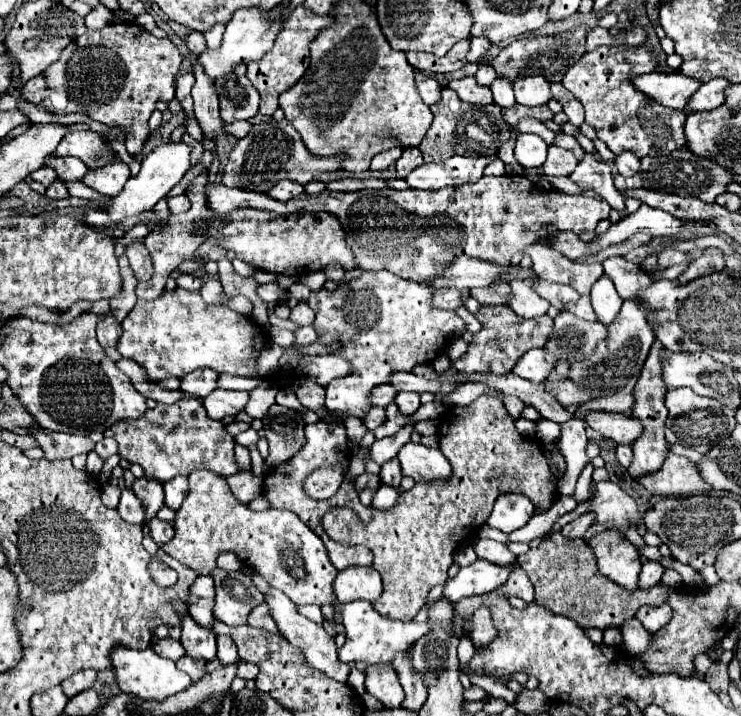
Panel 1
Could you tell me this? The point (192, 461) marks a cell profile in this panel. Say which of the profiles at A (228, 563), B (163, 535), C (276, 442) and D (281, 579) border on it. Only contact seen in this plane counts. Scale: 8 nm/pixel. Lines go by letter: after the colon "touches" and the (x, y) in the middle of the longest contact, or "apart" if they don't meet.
A: apart
B: apart
C: apart
D: touches (209, 470)

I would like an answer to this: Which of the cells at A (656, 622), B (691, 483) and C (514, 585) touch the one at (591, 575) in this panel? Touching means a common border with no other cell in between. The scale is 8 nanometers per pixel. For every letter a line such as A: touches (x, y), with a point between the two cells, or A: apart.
A: touches (648, 605)
B: apart
C: touches (528, 579)

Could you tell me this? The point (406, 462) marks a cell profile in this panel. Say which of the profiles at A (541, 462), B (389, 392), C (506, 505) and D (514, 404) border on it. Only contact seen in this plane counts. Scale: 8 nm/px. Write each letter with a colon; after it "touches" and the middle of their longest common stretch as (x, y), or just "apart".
A: touches (440, 478)
B: apart
C: apart
D: apart

